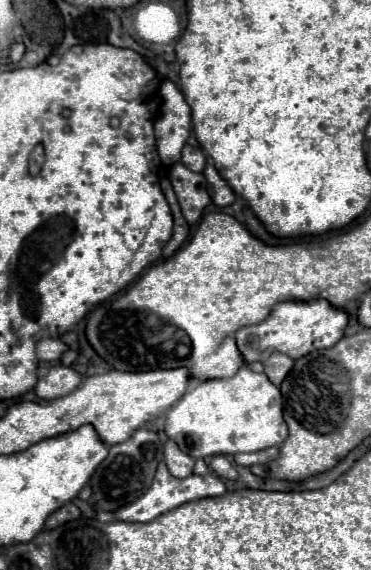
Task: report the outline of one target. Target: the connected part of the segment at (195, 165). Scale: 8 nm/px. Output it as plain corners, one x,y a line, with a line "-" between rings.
186,145
184,147
180,161
182,161
182,165
186,165
194,173
202,173
202,169
206,165
206,157
204,157
202,149
200,147
194,147
194,145

